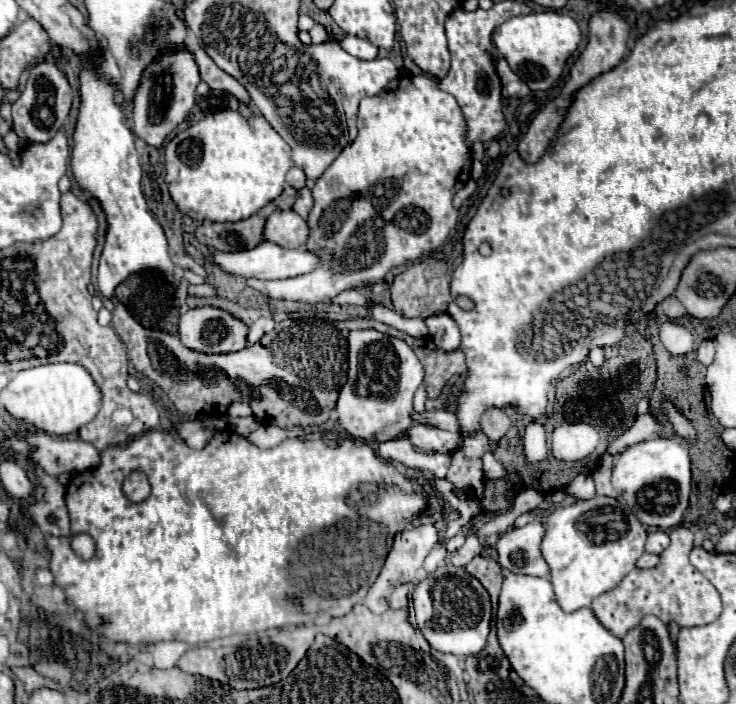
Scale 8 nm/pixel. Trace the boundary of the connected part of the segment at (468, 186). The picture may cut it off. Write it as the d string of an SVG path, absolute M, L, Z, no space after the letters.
M470 178L462 188L454 195L453 205L459 209L463 203L470 198L477 190L477 183L475 180Z

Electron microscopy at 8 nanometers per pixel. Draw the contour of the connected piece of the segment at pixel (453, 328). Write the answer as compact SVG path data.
M449 314L431 316L425 320L425 324L427 324L429 334L439 350L443 350L443 352L457 352L459 350L459 344L461 344L459 328Z

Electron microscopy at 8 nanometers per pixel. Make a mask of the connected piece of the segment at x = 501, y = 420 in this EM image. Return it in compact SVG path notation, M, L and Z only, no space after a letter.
M493 408L483 414L481 426L488 438L491 438L493 442L499 442L507 434L507 430L511 426L511 420L503 410Z

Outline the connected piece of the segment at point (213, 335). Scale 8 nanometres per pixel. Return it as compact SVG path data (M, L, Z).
M203 306L193 308L179 318L177 334L189 350L225 354L245 348L247 326L219 308Z

